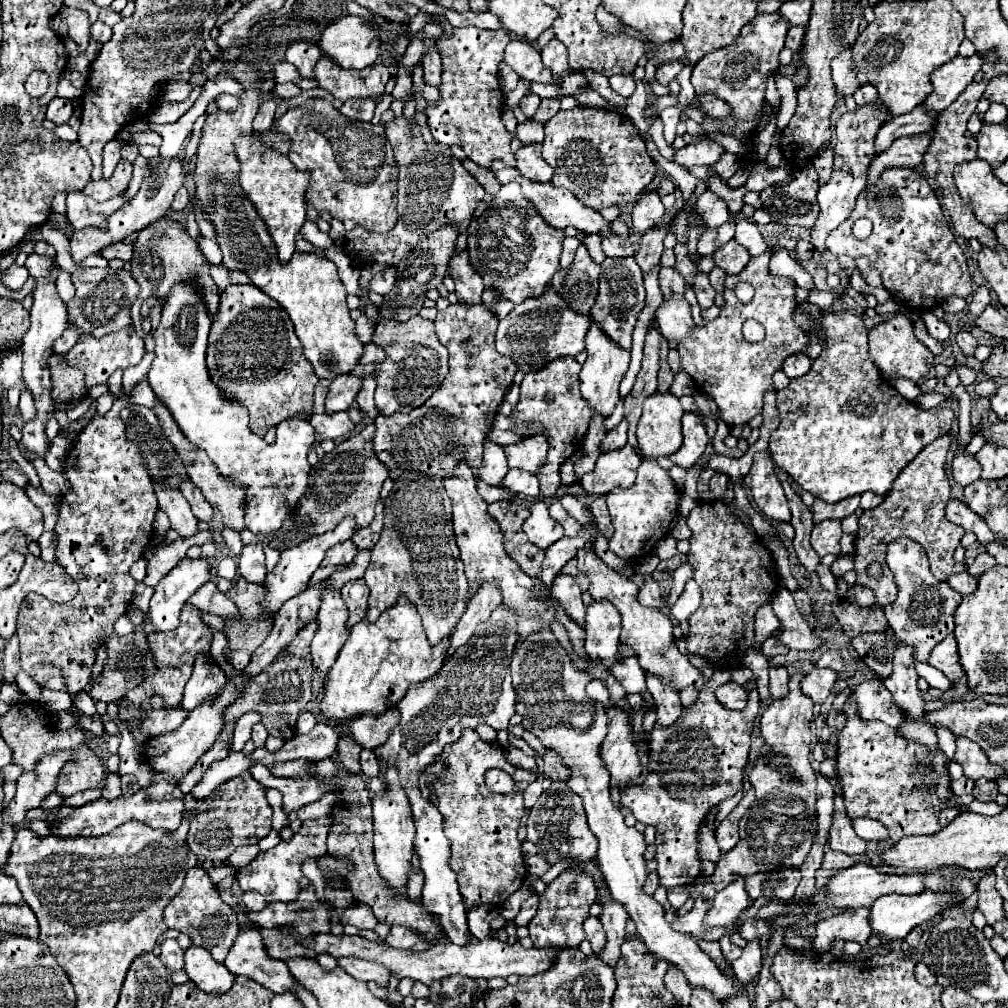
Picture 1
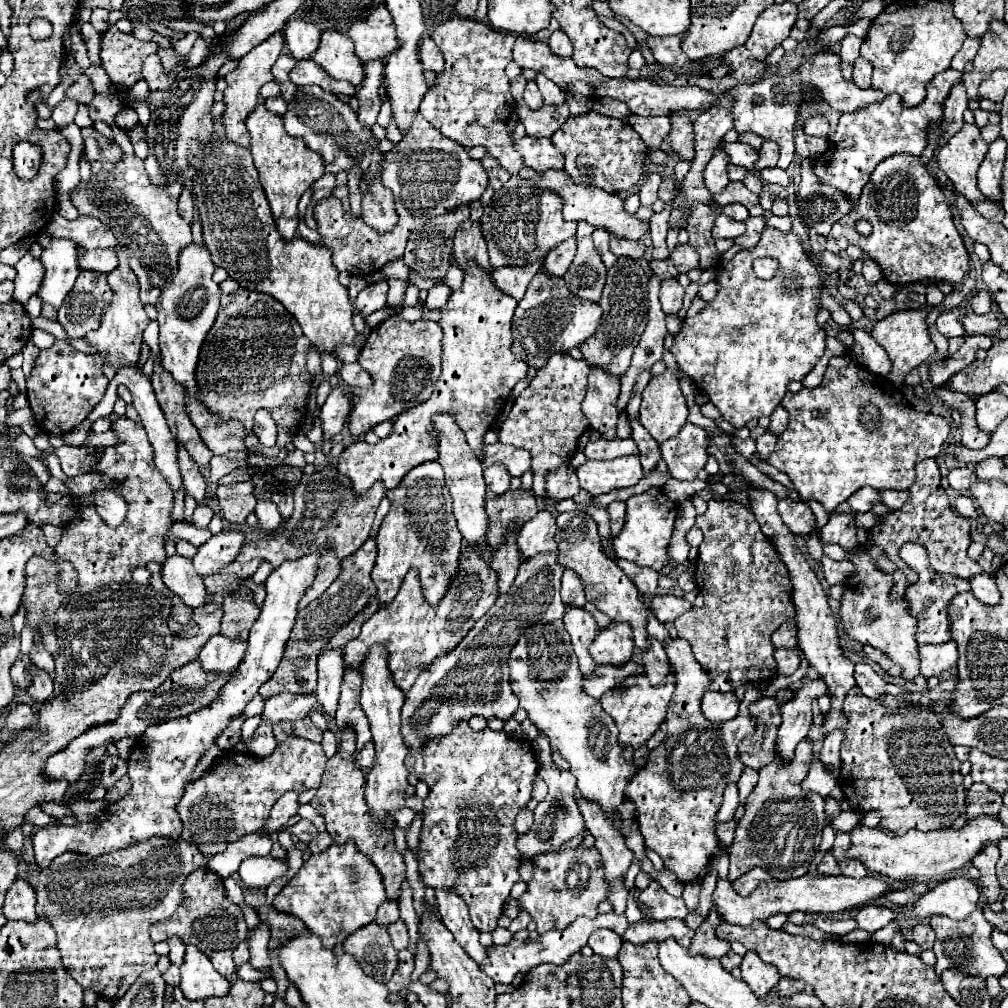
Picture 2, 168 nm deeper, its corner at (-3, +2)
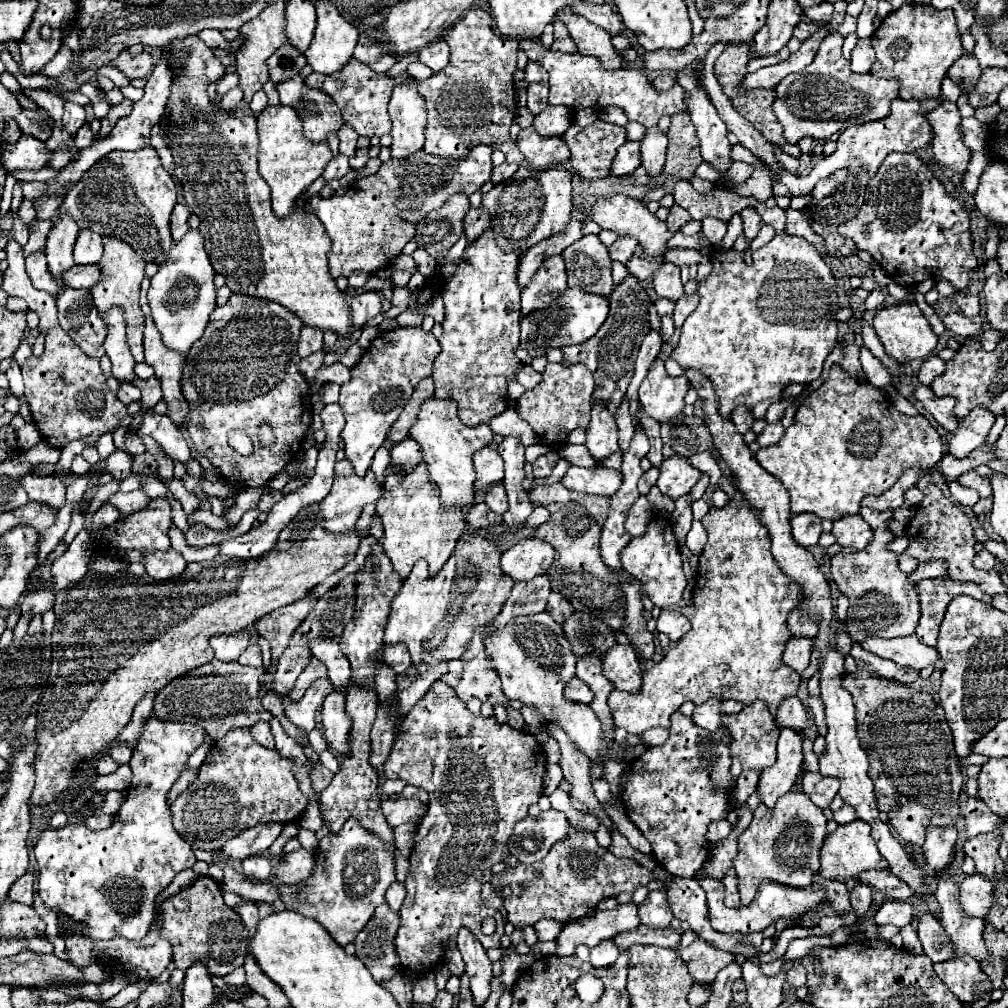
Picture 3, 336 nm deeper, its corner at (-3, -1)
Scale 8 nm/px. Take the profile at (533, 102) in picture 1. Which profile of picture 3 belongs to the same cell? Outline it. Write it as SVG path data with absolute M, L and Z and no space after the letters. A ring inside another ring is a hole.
M530 83L526 91L528 91L526 107L532 115L538 115L542 109L546 109L546 105L548 105L548 85Z

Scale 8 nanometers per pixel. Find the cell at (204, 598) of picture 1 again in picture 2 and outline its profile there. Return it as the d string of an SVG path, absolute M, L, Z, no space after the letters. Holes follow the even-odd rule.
M178 554L170 556L162 564L162 582L174 594L178 594L184 600L184 604L192 608L202 606L210 600L210 594L206 592L202 578L196 574L196 570L192 570L192 560L182 558Z

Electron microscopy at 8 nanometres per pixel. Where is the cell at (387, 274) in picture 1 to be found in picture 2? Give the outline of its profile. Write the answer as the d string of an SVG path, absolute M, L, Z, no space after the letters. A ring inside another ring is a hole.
M376 282L366 286L354 300L354 308L360 314L372 314L380 308L386 306L386 292L388 292L388 282Z

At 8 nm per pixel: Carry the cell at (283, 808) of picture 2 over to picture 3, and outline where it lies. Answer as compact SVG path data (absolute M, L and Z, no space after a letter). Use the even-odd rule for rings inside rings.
M260 823L252 829L244 829L240 835L226 841L222 847L222 855L232 859L246 859L252 855L264 853L282 833L284 823Z

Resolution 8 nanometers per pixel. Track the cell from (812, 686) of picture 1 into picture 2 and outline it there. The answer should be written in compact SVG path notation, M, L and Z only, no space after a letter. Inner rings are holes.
M806 680L804 688L782 706L782 724L776 738L776 754L782 762L790 762L798 742L808 736L812 726L812 702L820 694L826 694L826 684L822 680Z

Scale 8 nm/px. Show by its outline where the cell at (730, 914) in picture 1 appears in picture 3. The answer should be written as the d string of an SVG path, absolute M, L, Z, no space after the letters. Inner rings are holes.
M696 939L690 947L678 951L694 981L712 983L716 973L734 961L734 955L728 951L718 951L704 939Z

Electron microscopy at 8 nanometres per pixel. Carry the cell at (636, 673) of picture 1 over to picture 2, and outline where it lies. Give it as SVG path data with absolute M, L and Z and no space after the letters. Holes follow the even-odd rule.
M628 662L622 668L598 666L592 674L584 676L584 692L592 698L602 698L602 694L614 690L616 684L620 684L622 680L626 680L634 672L642 672L642 666L636 662Z

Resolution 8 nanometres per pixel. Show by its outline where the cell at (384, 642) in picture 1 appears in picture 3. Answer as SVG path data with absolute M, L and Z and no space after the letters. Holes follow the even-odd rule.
M464 535L436 575L428 573L426 561L414 565L392 601L384 633L386 645L404 643L410 649L412 665L408 669L418 669L422 663L436 667L444 659L460 657L474 629L500 611L514 585L514 579L500 569L500 555L502 551L490 537Z

